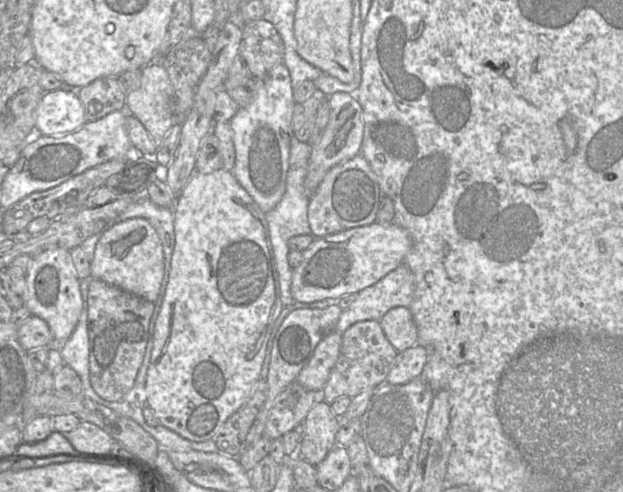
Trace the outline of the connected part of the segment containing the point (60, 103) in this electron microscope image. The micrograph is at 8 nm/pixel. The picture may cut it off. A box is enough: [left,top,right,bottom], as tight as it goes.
[35,91,87,137]

